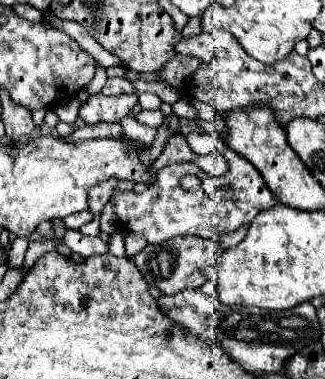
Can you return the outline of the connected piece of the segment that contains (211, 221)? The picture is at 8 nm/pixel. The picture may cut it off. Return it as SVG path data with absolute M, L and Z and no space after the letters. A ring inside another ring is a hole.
M192 132L186 136L186 142L192 148L192 152L200 156L206 156L212 150L222 152L222 156L230 166L228 172L220 178L212 178L194 162L176 162L158 170L154 184L150 184L148 190L140 194L134 190L116 188L110 198L110 204L114 208L118 222L126 230L144 236L148 244L162 244L172 236L196 235L213 238L214 232L226 234L238 230L240 226L248 226L258 212L268 210L276 204L276 198L264 184L260 172L246 158L242 158L228 144L224 144L218 136L212 136L208 132ZM188 174L200 180L200 188L196 190L182 188L182 178ZM226 186L230 190L224 190Z

